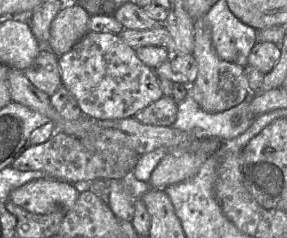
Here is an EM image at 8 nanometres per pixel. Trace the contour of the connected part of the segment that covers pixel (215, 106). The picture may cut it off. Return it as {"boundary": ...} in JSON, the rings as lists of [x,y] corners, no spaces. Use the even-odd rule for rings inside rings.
{"boundary":[[[206,16],[194,20],[194,51],[193,56],[198,67],[197,78],[189,85],[189,94],[202,110],[208,113],[218,113],[237,106],[254,92],[249,88],[244,75],[244,68],[235,63],[221,59],[212,44],[211,26]]]}

